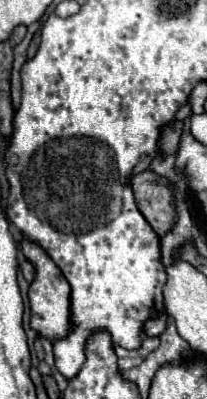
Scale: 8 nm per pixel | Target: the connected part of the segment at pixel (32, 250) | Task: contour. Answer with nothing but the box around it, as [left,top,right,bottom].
[18,237,70,341]

